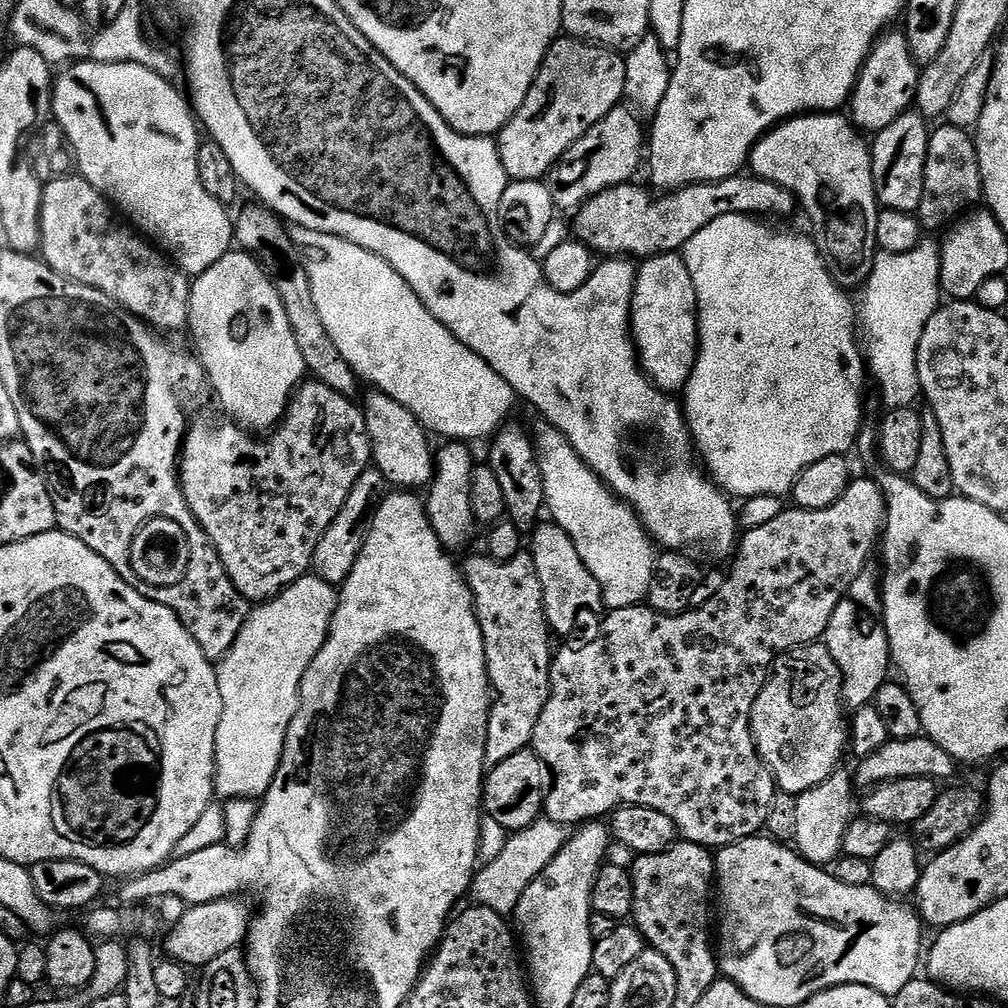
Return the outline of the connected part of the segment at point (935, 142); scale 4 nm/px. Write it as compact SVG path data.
M942 124L930 134L925 177L923 179L923 198L918 209L918 221L921 229L945 229L965 210L977 205L983 197L980 163L977 160L975 139L969 131Z

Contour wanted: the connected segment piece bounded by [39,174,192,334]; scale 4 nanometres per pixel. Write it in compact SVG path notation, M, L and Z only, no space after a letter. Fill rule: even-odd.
M67 174L49 180L44 184L40 215L39 251L44 263L68 280L76 280L94 290L102 290L102 294L118 302L149 328L164 334L183 333L188 326L188 303L192 293L190 277L176 267L161 249L149 243L135 227L129 226L123 219L116 220L117 213L113 205L104 199L101 192L94 190L94 186L90 186L90 182L86 182L83 176Z

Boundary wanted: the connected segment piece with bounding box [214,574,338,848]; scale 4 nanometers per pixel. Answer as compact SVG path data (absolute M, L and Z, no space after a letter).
M314 574L303 576L274 599L257 603L249 611L248 621L242 626L238 638L234 638L234 646L230 646L228 653L218 662L216 677L218 690L222 694L222 718L216 731L214 792L217 797L225 796L230 800L224 802L222 807L226 815L225 843L231 848L244 846L256 821L257 803L246 799L247 796L263 797L274 782L290 722L294 722L294 714L300 709L302 678L326 642L336 613L337 599L338 592L333 585Z

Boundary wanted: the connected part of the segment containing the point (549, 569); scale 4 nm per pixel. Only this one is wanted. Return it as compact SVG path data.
M554 522L537 523L531 529L532 561L538 582L542 582L542 602L544 613L548 619L548 627L553 633L560 636L568 636L576 628L583 612L605 611L602 588L598 578L586 570L586 562L578 555L578 549L574 546L574 538L566 534L566 530L559 528Z

